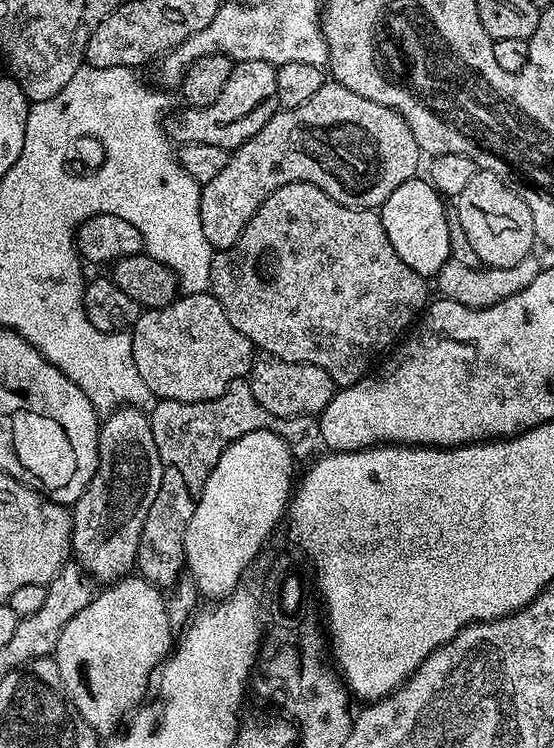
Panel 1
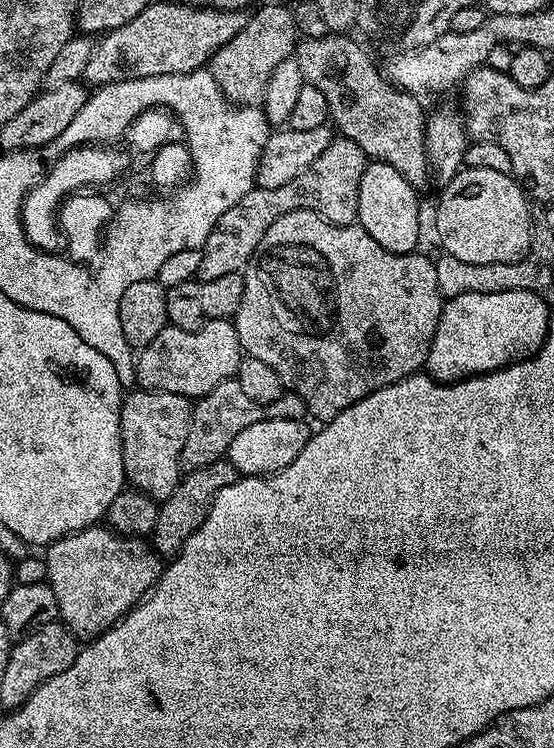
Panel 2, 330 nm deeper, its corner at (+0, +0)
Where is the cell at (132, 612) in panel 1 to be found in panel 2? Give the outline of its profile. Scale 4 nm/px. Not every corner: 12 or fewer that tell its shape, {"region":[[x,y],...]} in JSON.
{"region":[[108,526],[47,545],[46,582],[78,638],[101,636],[162,571]]}

